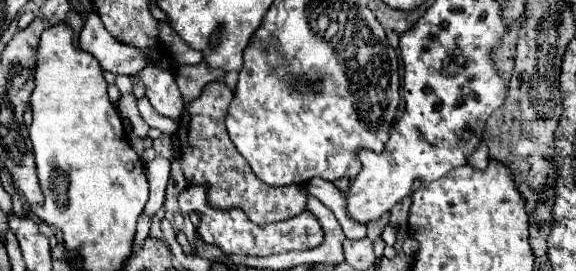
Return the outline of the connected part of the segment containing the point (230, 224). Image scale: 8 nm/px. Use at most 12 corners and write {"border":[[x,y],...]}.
{"border":[[204,187],[178,195],[200,211],[196,229],[222,253],[274,255],[322,243],[318,219],[304,211],[258,227],[240,209],[206,203]]}

